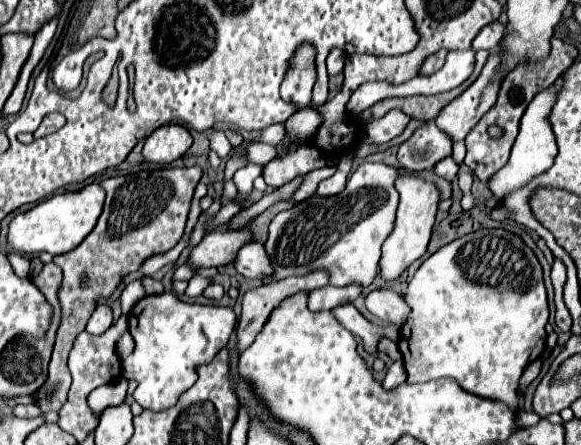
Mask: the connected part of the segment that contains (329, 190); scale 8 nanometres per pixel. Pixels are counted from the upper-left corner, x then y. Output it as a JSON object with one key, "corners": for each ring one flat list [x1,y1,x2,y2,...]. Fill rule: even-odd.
{"corners":[[345,160,339,162,339,170,337,170,331,178,321,180,321,184,317,186,317,194,321,194,321,196,333,196,333,194,339,194,339,192,345,188,349,170,351,170,351,166,347,166]]}

